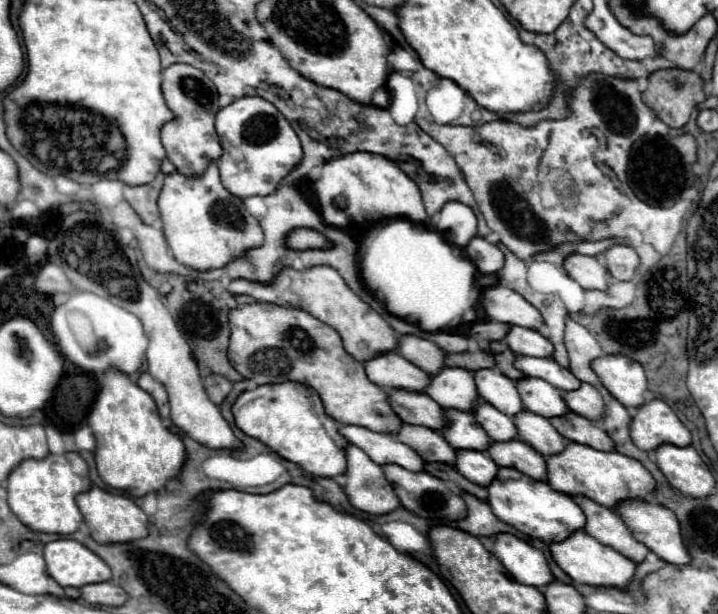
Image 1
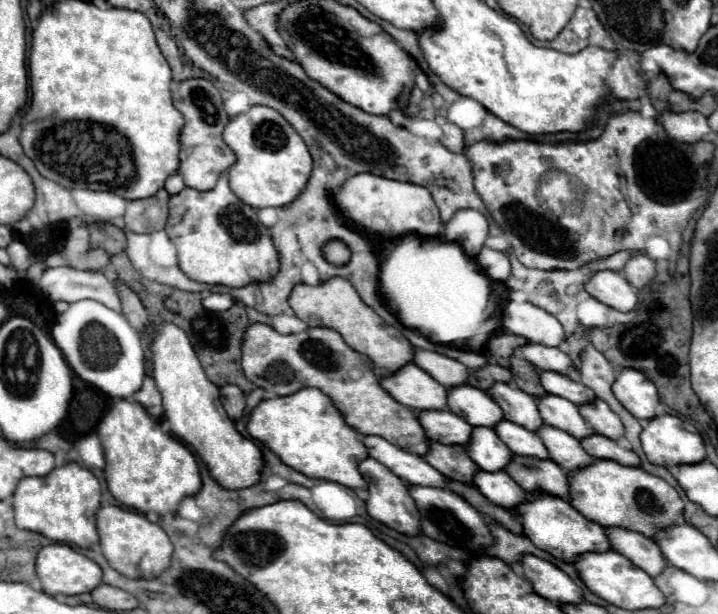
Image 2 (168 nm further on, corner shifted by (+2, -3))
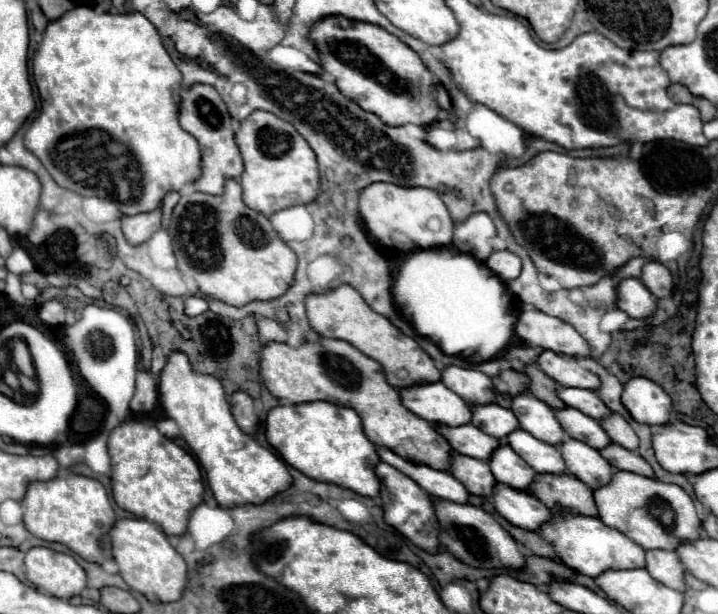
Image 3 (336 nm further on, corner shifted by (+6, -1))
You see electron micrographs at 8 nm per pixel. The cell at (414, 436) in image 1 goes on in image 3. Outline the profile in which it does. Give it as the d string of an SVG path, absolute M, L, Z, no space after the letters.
M454 453L454 461L452 461L452 467L450 467L450 473L460 483L464 483L464 487L472 495L490 497L492 495L492 485L496 485L496 477L492 477L490 465L486 461L474 459L474 457L466 457L466 455L456 455Z

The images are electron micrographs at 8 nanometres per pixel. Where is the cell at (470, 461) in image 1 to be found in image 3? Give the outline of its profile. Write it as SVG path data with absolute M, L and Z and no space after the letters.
M498 483L492 497L496 511L506 521L512 521L512 525L520 525L520 529L538 531L540 525L544 525L544 521L552 517L552 511L546 505L540 505L536 497L524 491L516 491L508 485Z

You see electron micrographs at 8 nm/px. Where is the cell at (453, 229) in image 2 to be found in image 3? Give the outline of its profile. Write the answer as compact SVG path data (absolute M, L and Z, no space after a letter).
M474 213L464 223L456 225L454 245L466 255L472 255L478 261L486 261L494 253L494 247L490 245L494 237L496 227L492 219L486 213Z

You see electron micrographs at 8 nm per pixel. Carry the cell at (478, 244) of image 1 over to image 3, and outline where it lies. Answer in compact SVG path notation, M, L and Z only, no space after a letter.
M496 251L490 255L490 259L486 261L486 265L502 279L502 281L510 281L516 279L522 271L522 261L518 255L514 255L512 251Z

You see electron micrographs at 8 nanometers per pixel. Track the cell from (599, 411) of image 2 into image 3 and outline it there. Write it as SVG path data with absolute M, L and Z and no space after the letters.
M616 413L616 415L608 417L608 419L604 419L602 427L604 427L604 431L608 433L608 437L614 443L618 443L618 445L622 445L622 447L626 447L630 451L636 451L640 447L640 439L636 437L634 429L626 423L626 419L622 419L622 415Z

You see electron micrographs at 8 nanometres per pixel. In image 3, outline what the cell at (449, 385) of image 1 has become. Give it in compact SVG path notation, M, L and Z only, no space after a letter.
M496 403L490 405L478 405L472 407L472 425L476 425L478 429L482 429L484 433L502 439L508 433L520 429L520 423L516 419L516 415L510 409L504 409Z

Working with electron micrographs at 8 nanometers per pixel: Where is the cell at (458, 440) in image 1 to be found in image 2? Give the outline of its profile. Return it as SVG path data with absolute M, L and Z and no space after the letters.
M474 427L472 443L464 447L470 459L484 471L500 471L512 457L512 451L498 439L490 427Z

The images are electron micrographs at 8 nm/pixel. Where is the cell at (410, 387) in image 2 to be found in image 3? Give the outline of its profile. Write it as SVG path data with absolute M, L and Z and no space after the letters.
M444 383L412 385L400 389L400 397L404 407L428 423L460 427L472 421L470 405L462 401L454 391L450 391Z

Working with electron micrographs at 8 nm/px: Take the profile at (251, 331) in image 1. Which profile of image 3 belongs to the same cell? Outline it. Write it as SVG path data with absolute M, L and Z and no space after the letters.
M314 339L314 341L306 341L302 343L298 349L284 345L284 343L268 343L262 347L262 361L260 361L260 373L262 379L268 387L268 391L282 399L282 403L312 403L312 401L328 401L334 405L342 405L342 407L350 407L354 409L364 423L366 435L368 439L376 445L376 447L386 447L390 451L394 451L396 455L400 455L402 459L408 459L412 463L422 463L428 465L432 469L440 469L440 471L448 471L452 465L452 447L450 443L436 431L436 427L424 419L420 419L418 415L414 415L412 411L408 411L402 401L400 401L400 393L388 385L384 369L378 361L370 359L368 355L360 353L354 345L340 341L340 339Z

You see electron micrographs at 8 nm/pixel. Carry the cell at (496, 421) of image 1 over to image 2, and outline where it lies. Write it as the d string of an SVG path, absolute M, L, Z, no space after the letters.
M510 421L496 423L494 431L508 445L508 449L514 455L530 455L530 457L538 457L538 459L548 459L548 451L534 431L528 431Z

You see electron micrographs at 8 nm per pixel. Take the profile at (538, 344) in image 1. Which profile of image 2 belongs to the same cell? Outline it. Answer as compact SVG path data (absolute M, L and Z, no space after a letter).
M526 343L524 347L518 349L518 353L530 361L536 369L546 369L546 371L558 371L558 373L566 373L568 369L572 369L572 361L570 357L560 351L558 347L544 347L538 343Z

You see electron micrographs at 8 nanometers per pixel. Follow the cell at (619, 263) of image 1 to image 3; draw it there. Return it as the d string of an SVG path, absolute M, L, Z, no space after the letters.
M650 261L644 271L642 271L642 277L640 281L650 289L650 293L654 297L672 297L672 273L658 261Z

